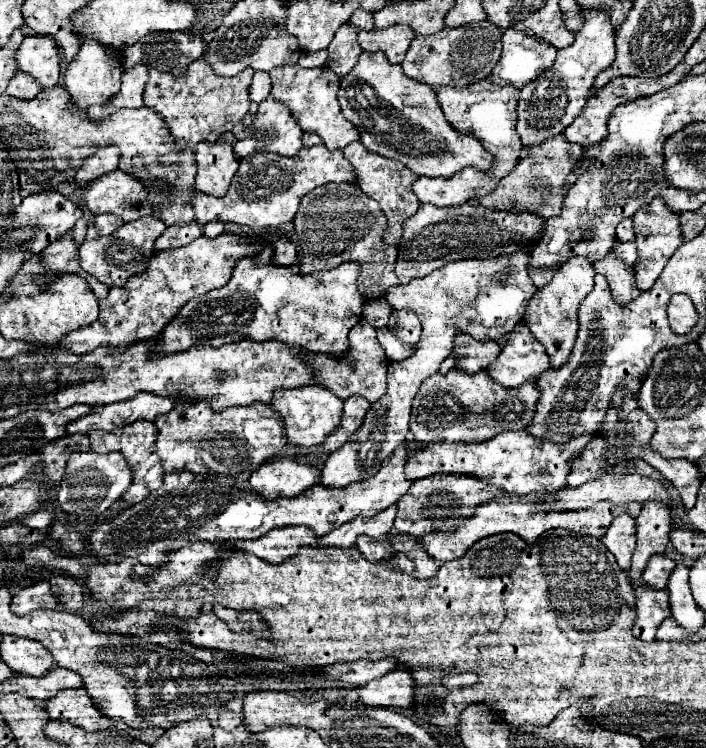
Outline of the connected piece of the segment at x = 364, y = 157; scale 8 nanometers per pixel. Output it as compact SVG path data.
M352 142L344 148L344 156L346 160L354 166L354 172L356 172L356 184L358 188L368 194L370 198L374 198L386 218L388 218L388 228L386 228L386 234L382 236L384 238L384 244L400 244L400 238L402 238L402 232L404 232L404 222L416 214L416 210L420 208L420 202L416 200L416 194L412 192L412 184L416 180L414 172L408 170L404 164L396 162L396 160L388 160L380 154L374 154L370 150L364 148L362 142Z

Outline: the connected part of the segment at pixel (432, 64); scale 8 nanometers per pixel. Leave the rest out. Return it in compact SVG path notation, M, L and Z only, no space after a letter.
M486 20L472 28L444 28L432 36L416 36L402 62L404 74L432 86L438 92L442 86L466 86L490 76L500 58L502 32Z

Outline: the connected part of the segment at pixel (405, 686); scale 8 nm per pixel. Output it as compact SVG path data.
M396 668L368 684L358 686L358 698L364 706L374 708L410 708L414 704L412 674Z

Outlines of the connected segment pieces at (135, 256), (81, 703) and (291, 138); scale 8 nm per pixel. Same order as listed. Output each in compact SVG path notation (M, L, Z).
M94 216L88 218L88 234L84 244L80 246L80 268L94 278L98 278L108 288L122 286L130 276L138 276L148 268L150 258L154 256L154 242L165 231L166 225L154 216L144 216L144 220L136 220L132 224L124 224L116 232L108 236L100 236L94 228Z
M64 690L56 694L52 700L48 700L46 706L50 720L68 720L88 732L106 730L116 724L116 720L108 720L92 708L92 700L88 700L88 694L84 690Z
M272 96L258 104L252 130L246 140L234 144L238 158L256 152L274 152L280 156L294 156L302 148L302 128L296 124L292 112Z

